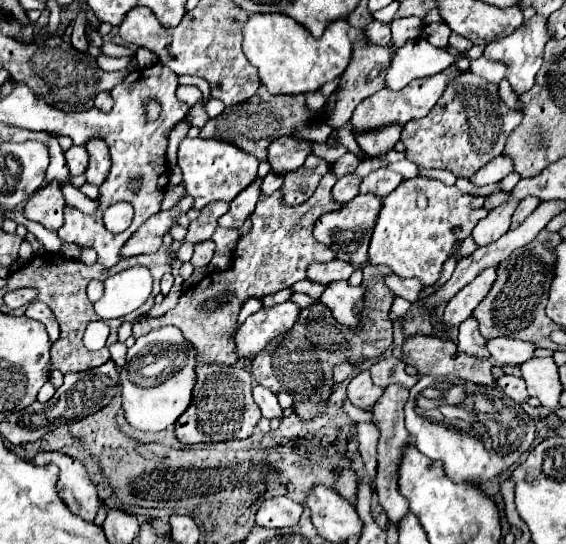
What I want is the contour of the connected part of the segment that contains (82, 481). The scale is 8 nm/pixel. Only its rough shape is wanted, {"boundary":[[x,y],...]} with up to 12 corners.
{"boundary":[[38,452],[34,464],[58,466],[60,498],[92,522],[100,498],[86,468],[60,452]]}

